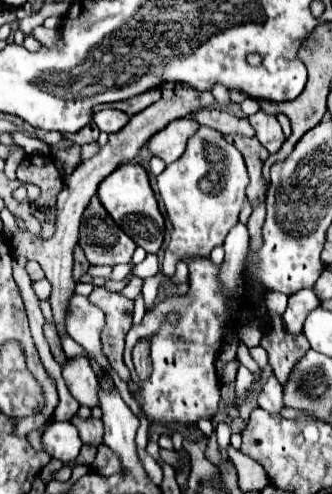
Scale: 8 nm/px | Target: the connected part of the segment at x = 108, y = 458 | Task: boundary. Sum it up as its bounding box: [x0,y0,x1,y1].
[93,444,121,476]

